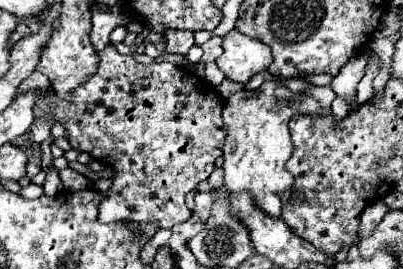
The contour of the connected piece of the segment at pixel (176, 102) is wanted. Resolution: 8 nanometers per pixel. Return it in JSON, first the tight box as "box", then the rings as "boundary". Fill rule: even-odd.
{"box":[34,44,226,228],"boundary":[[[108,44],[100,52],[98,72],[86,84],[74,90],[72,102],[64,102],[58,96],[46,100],[44,90],[38,90],[34,116],[42,116],[44,112],[54,114],[54,120],[64,124],[66,138],[74,150],[88,152],[94,160],[116,170],[114,182],[100,202],[98,220],[102,224],[132,220],[156,222],[160,228],[172,228],[174,224],[188,220],[192,212],[188,212],[184,198],[210,176],[216,158],[222,156],[226,138],[226,126],[220,116],[220,96],[212,84],[208,88],[206,82],[200,82],[194,72],[184,72],[170,62],[136,62],[132,56],[120,54],[114,44]]]}

